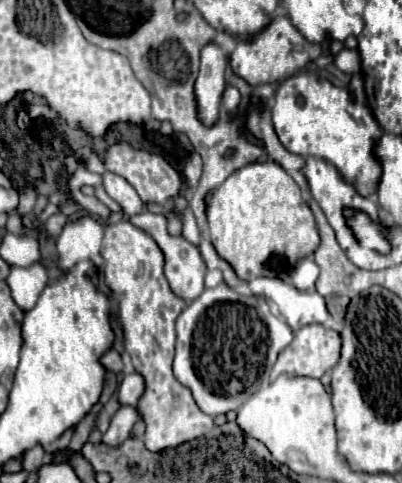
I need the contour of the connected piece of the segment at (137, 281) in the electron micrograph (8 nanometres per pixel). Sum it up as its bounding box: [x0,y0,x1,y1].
[102,220,214,452]

